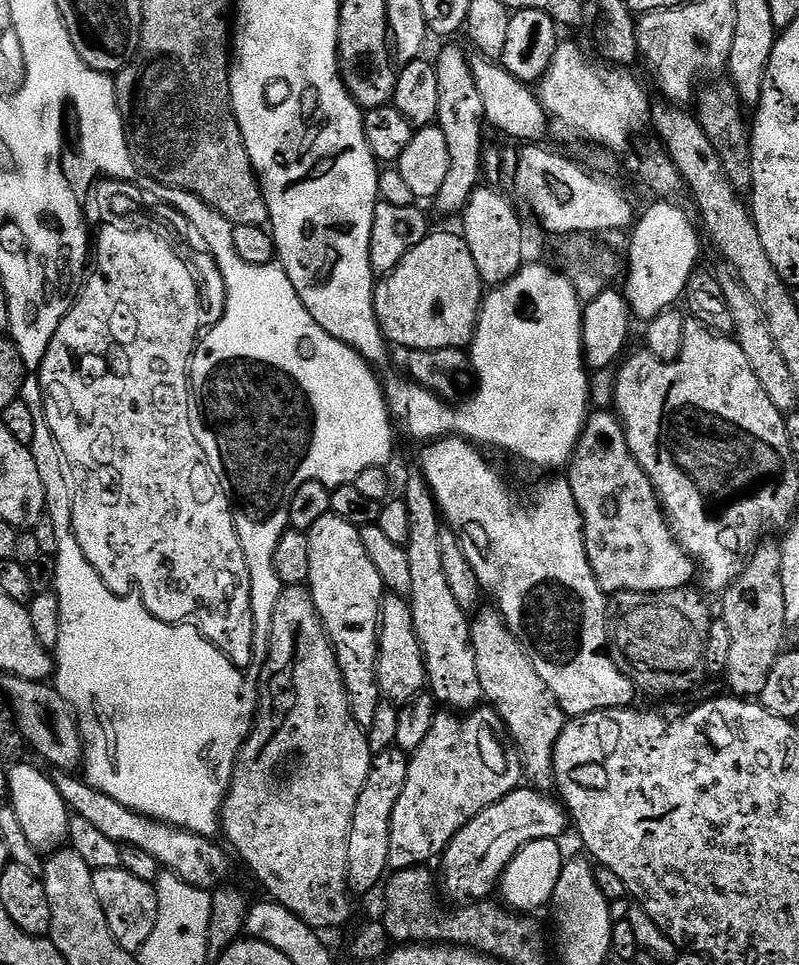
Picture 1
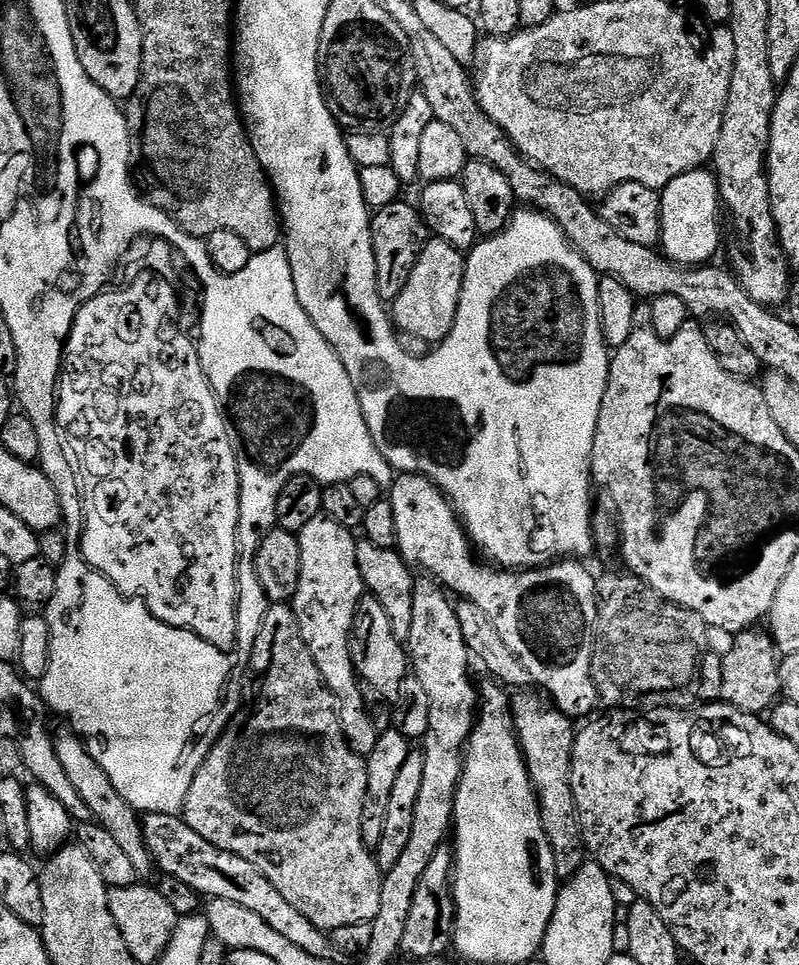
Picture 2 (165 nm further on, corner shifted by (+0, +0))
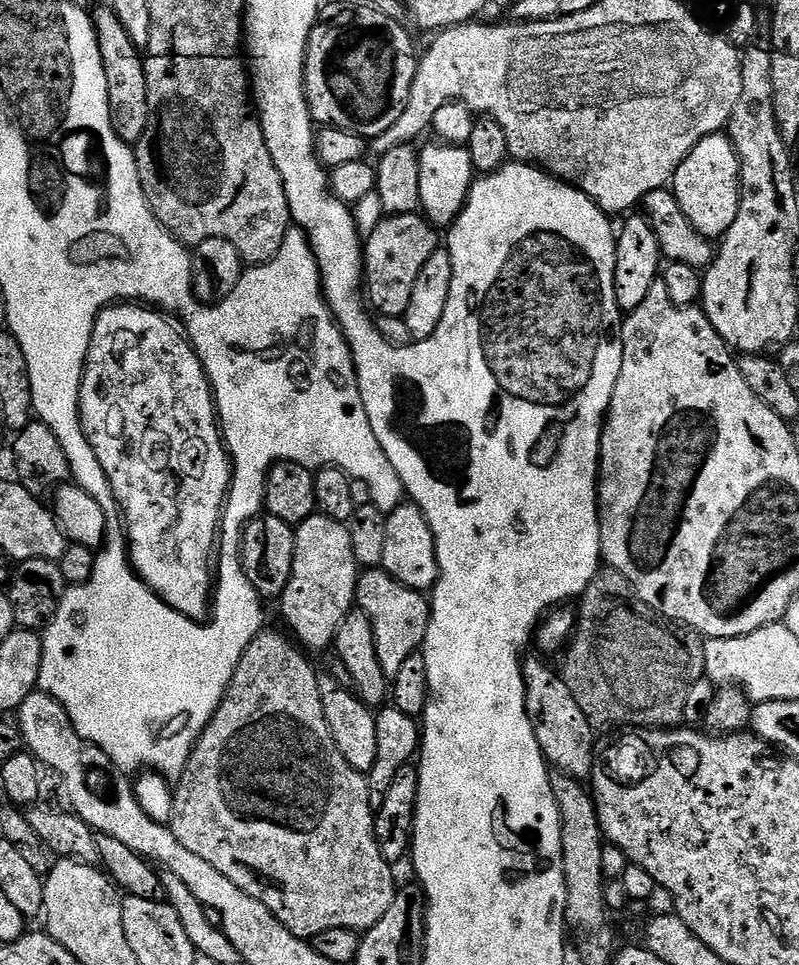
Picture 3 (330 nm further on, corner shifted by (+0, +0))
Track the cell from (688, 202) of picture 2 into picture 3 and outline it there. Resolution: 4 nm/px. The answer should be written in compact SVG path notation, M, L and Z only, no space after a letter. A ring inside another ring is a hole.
M717 134L702 138L688 157L678 166L670 185L678 198L678 206L698 234L709 238L723 238L740 209L740 159L727 135Z

